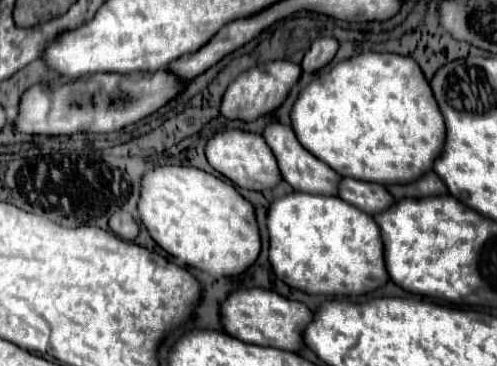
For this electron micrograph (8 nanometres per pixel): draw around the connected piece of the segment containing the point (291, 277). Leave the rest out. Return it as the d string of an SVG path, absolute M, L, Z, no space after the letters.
M290 193L270 201L266 213L266 227L270 235L268 261L278 279L286 285L314 293L314 295L364 295L382 287L388 281L382 259L382 239L378 225L372 215L358 211L358 207L332 195L312 195L312 193Z

